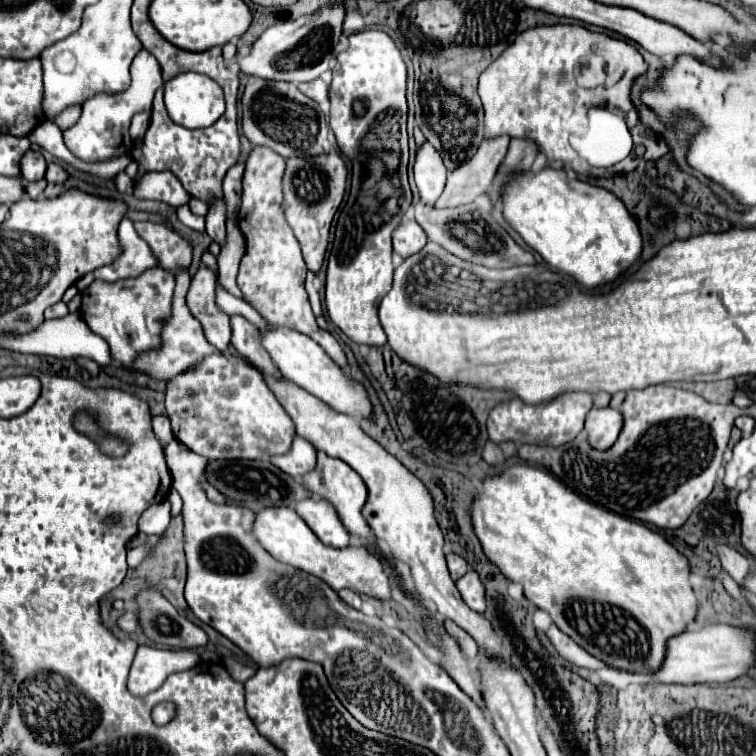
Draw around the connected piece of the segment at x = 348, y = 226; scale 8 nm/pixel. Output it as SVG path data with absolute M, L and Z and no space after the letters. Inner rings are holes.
M365 29L365 31L359 31L359 33L353 33L349 35L349 47L337 55L337 65L333 67L333 81L331 81L331 87L329 87L329 101L331 101L331 113L329 113L329 127L333 129L335 137L337 137L337 145L341 149L341 153L351 161L351 189L349 189L349 197L347 197L347 203L345 207L341 209L339 213L339 221L337 221L337 231L335 231L335 241L333 241L333 249L331 249L331 255L329 255L329 265L327 265L327 291L325 291L325 303L327 303L327 311L329 311L329 317L331 321L357 345L373 345L373 347L381 347L387 343L387 337L385 337L385 331L379 323L379 317L377 317L377 309L379 309L379 303L381 299L391 291L391 285L393 285L393 263L391 263L391 233L393 229L399 225L403 213L407 211L407 207L411 205L411 189L409 189L409 181L407 181L407 159L409 159L409 149L407 149L407 129L405 129L405 121L407 121L407 99L405 99L405 77L407 77L407 67L403 63L403 57L399 53L399 49L395 47L393 39L379 31L379 29ZM379 113L395 113L399 115L397 123L399 123L399 135L395 135L393 131L389 133L389 127L383 127L387 129L387 133L383 133L383 137L377 137L373 133L375 129L375 123L381 121Z

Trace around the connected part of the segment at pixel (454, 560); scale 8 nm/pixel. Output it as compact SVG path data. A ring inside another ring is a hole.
M449 553L447 555L447 567L449 567L449 573L451 573L451 579L457 581L459 577L463 577L467 573L467 563L463 557L455 555L455 553Z

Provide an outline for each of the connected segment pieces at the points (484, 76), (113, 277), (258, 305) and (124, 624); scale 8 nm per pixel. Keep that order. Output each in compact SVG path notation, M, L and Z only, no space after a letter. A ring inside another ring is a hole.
M581 25L531 27L517 35L517 39L479 77L479 97L485 107L485 137L499 137L503 133L511 137L531 137L533 141L537 141L539 149L547 155L549 161L567 161L577 173L587 173L587 163L579 159L577 151L569 143L569 137L573 133L573 125L587 123L587 111L591 107L605 107L607 103L603 89L583 89L575 83L573 65L587 53L603 55L603 59L609 61L609 71L619 71L619 83L627 83L627 73L623 73L623 69L633 69L633 83L649 69L633 45L621 39L613 39L605 33L591 33Z
M127 217L119 225L119 241L123 247L121 257L115 259L111 265L103 265L103 267L95 269L93 271L95 279L103 279L103 281L113 283L119 279L135 277L149 267L157 267L157 259L153 259L151 249L147 247L147 243L143 243L139 239L137 231L133 229L133 221Z
M265 145L253 147L245 161L241 207L237 215L239 229L245 237L245 255L241 259L237 285L243 293L243 301L249 303L267 323L279 327L293 327L299 333L319 343L325 353L339 365L345 367L345 355L329 331L323 331L311 311L311 303L305 291L307 265L301 255L301 247L293 229L289 227L283 213L283 189L281 179L285 171L285 159Z
M126 613L121 615L117 621L117 625L119 625L119 629L123 629L125 633L135 633L135 631L139 629L139 623L137 623L135 615L126 615Z

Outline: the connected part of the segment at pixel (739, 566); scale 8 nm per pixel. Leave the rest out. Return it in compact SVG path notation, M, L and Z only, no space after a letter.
M719 545L717 555L719 555L719 559L721 559L723 569L731 575L731 579L733 579L739 587L743 587L743 583L745 583L749 571L751 571L749 559L743 557L741 553L737 553L735 549L731 549L729 545Z

